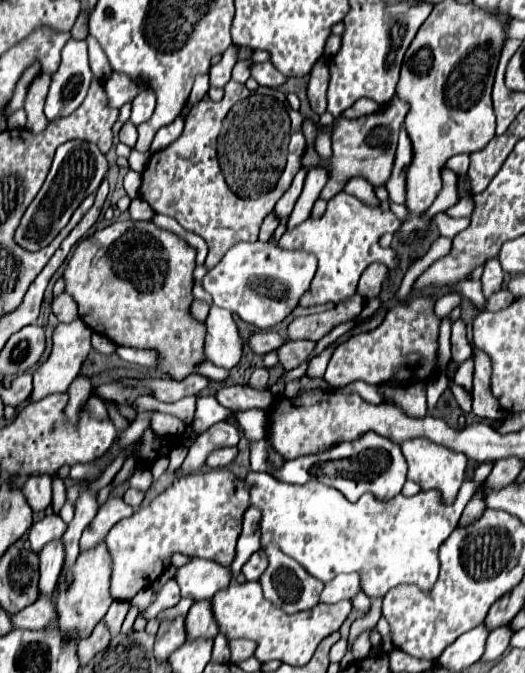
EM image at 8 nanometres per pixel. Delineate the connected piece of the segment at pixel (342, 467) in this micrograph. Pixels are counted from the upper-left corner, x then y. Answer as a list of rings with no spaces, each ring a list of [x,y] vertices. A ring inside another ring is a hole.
[[[368,432],[356,438],[356,442],[336,444],[332,450],[326,450],[322,454],[308,454],[304,458],[294,458],[274,474],[284,482],[294,482],[294,484],[306,484],[310,480],[322,482],[326,486],[340,490],[352,502],[366,492],[374,494],[378,500],[390,500],[396,494],[400,494],[406,482],[406,460],[398,444],[394,444],[388,438],[382,438],[376,432]]]

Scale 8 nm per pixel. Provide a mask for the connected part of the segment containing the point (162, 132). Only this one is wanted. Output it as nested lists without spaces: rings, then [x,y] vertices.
[[[178,116],[172,124],[160,128],[152,140],[152,152],[158,152],[162,150],[166,144],[172,144],[180,134],[182,134],[182,128],[184,128],[184,116]]]

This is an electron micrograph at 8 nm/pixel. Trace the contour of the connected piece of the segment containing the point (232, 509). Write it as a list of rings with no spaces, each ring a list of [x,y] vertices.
[[[204,470],[174,480],[146,508],[120,520],[106,536],[112,558],[110,594],[114,600],[130,600],[168,568],[172,552],[232,564],[236,540],[242,530],[242,516],[248,508],[248,486],[230,470]]]

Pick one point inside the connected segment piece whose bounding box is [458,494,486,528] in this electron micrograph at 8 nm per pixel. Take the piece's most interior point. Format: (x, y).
(475, 507)

